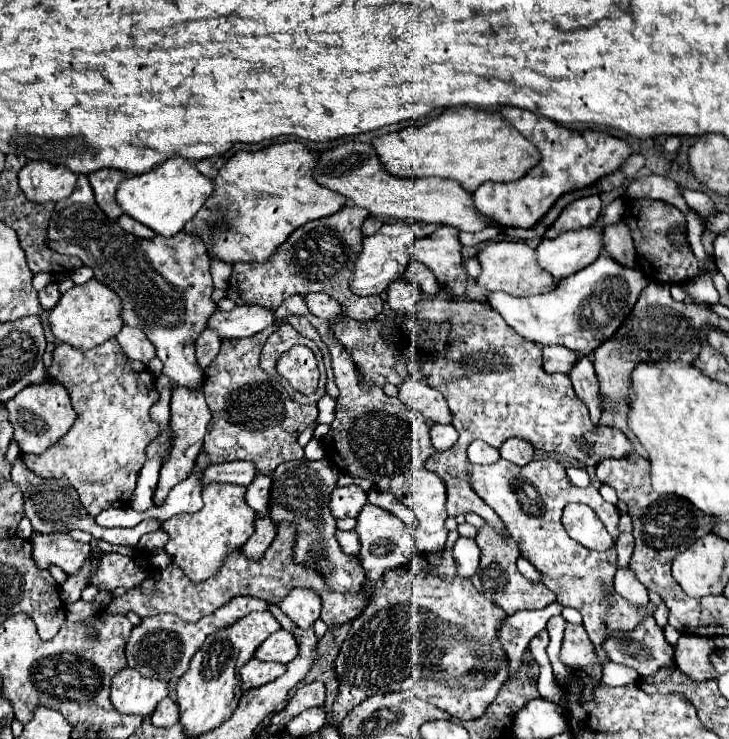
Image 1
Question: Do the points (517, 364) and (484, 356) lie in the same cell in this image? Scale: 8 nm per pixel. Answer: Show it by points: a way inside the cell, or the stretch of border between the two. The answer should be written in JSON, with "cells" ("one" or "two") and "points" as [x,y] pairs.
{"cells":"one","points":[[501,361]]}

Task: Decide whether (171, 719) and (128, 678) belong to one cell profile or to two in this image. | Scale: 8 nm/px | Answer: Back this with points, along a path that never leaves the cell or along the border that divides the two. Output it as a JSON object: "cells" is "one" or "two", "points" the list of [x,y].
{"cells":"two","points":[[148,718],[153,714],[153,711],[155,711],[157,705],[167,696]]}

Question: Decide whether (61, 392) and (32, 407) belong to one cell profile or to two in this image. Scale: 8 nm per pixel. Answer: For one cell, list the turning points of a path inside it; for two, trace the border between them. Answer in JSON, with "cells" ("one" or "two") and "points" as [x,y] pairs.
{"cells":"one","points":[[55,390],[50,405]]}

